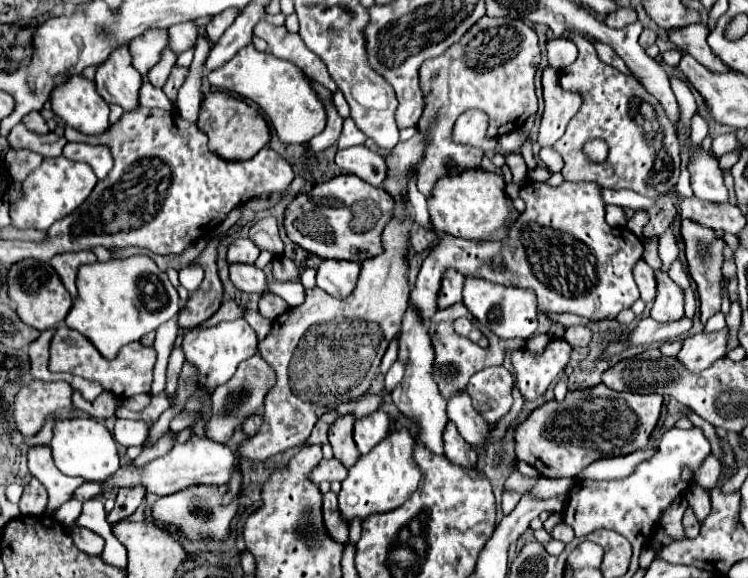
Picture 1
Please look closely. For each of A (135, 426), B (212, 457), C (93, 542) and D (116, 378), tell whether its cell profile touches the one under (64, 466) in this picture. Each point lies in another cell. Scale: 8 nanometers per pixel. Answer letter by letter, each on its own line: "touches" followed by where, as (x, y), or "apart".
A: touches (113, 436)
B: touches (104, 479)
C: apart
D: apart

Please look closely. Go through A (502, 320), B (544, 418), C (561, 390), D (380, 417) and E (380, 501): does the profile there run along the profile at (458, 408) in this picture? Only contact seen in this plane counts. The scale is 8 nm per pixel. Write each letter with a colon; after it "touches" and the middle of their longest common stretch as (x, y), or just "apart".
A: apart
B: apart
C: apart
D: apart
E: apart

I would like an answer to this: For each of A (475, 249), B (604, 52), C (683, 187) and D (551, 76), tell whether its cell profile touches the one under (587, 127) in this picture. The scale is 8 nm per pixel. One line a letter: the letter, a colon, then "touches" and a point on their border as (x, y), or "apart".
A: touches (586, 180)
B: touches (606, 63)
C: touches (680, 166)
D: touches (575, 112)

